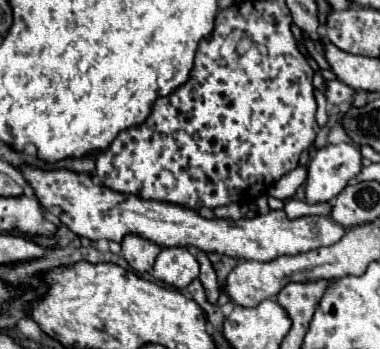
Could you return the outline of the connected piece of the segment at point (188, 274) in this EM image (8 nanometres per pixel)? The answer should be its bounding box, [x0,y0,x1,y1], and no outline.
[154,247,200,289]

